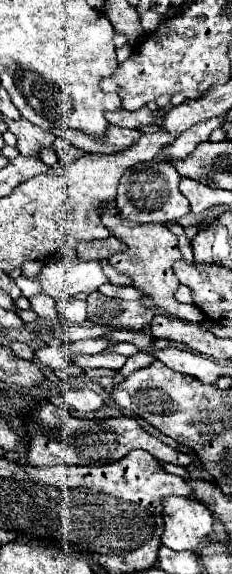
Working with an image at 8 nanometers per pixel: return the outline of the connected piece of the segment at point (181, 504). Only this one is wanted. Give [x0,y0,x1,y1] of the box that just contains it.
[161,497,213,551]

